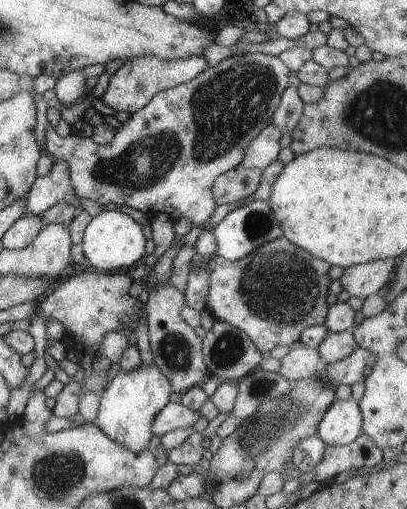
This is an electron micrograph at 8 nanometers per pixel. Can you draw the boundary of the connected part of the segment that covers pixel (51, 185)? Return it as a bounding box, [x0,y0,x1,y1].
[26,161,83,214]

